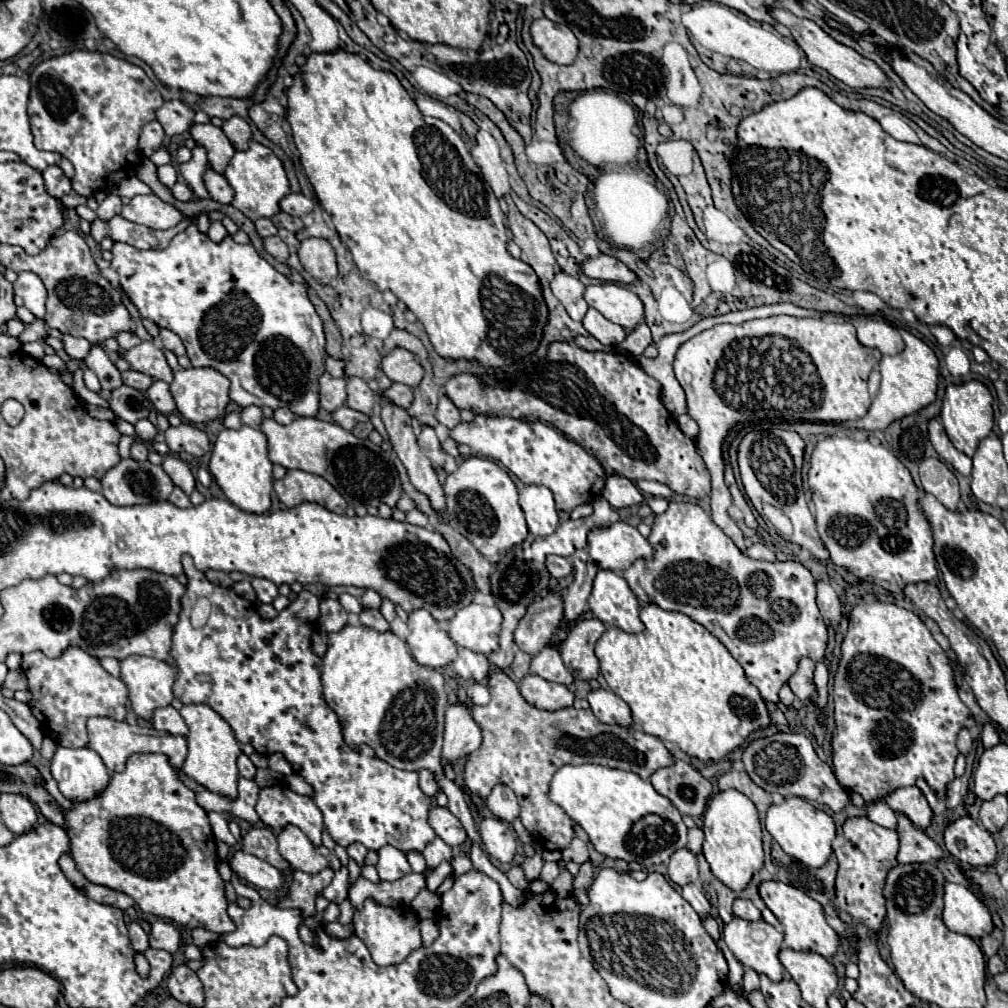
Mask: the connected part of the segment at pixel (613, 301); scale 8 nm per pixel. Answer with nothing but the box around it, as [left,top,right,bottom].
[585,284,643,330]

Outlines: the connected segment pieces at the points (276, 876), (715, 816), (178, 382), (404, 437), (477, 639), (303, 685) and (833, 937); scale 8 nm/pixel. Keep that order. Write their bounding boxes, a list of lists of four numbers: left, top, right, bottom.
[[229,852,283,890],[703,790,763,892],[171,368,229,424],[379,394,445,512],[449,604,501,654],[171,556,435,852],[759,882,839,958]]

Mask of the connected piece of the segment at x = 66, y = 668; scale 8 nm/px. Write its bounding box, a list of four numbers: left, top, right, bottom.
[23,646,129,748]

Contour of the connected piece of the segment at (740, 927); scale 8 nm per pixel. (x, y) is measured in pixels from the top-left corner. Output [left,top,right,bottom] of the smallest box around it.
[723,918,783,982]

